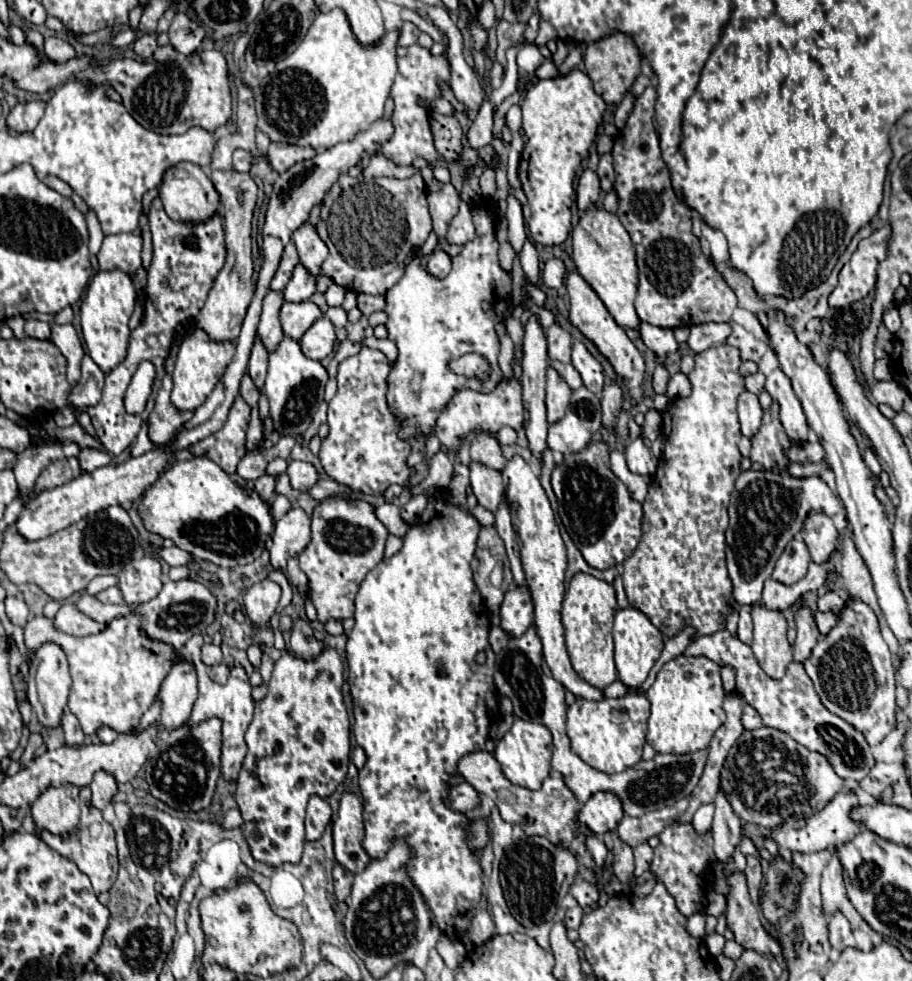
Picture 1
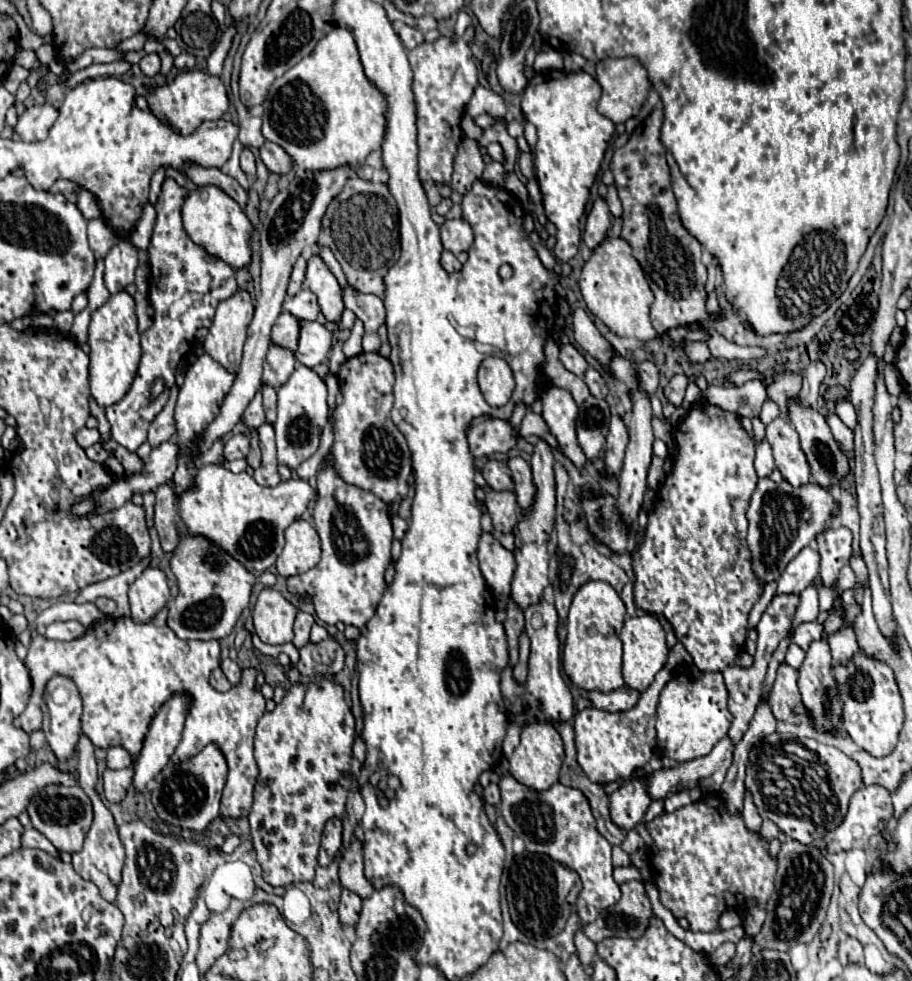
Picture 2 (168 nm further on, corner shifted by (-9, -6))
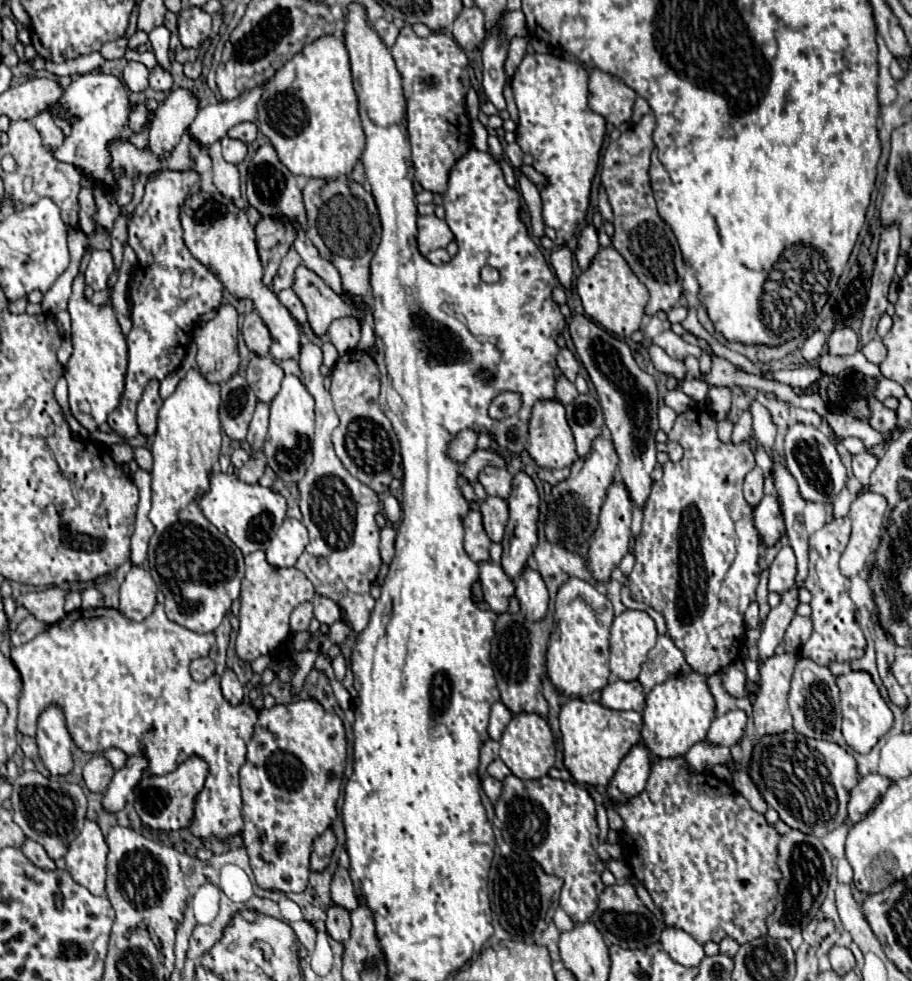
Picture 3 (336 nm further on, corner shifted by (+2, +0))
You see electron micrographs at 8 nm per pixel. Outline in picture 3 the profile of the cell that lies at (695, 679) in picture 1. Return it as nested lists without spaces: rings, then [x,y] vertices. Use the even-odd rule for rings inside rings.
[[[689,672],[657,684],[649,696],[647,706],[643,710],[643,742],[651,748],[651,752],[659,758],[675,758],[687,754],[687,750],[701,742],[707,736],[711,720],[715,718],[715,700],[707,686],[707,678]]]

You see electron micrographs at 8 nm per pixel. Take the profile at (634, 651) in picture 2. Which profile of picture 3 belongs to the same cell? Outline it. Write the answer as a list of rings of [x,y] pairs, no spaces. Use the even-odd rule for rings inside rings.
[[[625,610],[615,616],[609,636],[611,672],[621,680],[637,680],[647,652],[657,640],[655,622],[647,612]]]

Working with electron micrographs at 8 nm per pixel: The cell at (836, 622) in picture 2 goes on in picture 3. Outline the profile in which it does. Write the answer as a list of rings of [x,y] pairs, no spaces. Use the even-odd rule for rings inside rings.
[[[837,518],[827,522],[821,530],[813,532],[809,538],[809,574],[803,582],[803,588],[811,592],[809,606],[813,634],[801,646],[799,656],[811,658],[819,666],[829,666],[831,662],[851,662],[865,654],[865,636],[857,620],[857,606],[849,596],[851,580],[845,578],[839,570],[839,558],[849,542],[849,536],[851,536],[849,518]]]

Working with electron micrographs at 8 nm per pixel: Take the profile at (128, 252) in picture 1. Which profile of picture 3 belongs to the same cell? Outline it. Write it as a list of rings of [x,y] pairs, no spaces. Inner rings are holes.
[[[93,250],[91,262],[85,270],[85,282],[91,286],[95,292],[107,288],[109,274],[113,272],[113,256],[107,250]]]

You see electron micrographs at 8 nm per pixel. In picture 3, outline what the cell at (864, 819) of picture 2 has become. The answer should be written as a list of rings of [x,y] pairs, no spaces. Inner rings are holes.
[[[867,774],[851,790],[849,798],[849,824],[857,824],[867,812],[877,804],[877,800],[887,792],[891,780],[881,774]]]

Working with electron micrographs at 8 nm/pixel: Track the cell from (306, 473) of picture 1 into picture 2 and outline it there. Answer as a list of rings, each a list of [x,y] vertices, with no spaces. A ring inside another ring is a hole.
[[[208,464],[198,468],[194,486],[178,496],[178,510],[188,534],[216,542],[220,550],[232,554],[244,568],[264,572],[284,548],[284,530],[306,512],[310,492],[314,490],[302,478],[290,478],[274,488],[264,488],[246,472],[234,474],[224,466]]]

